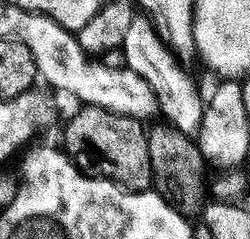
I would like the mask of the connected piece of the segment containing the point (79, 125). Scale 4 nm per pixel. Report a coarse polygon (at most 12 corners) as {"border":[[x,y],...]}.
{"border":[[84,106],[64,128],[81,172],[152,188],[139,120]]}

